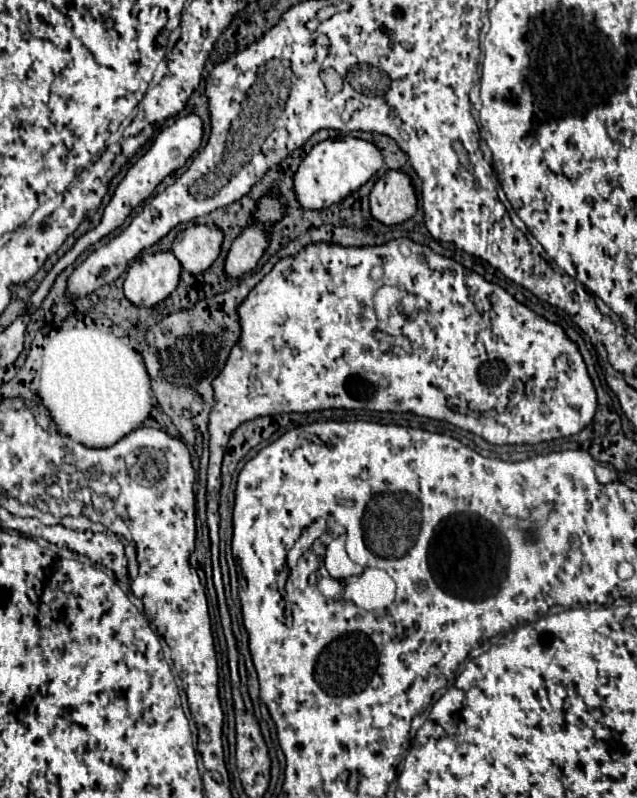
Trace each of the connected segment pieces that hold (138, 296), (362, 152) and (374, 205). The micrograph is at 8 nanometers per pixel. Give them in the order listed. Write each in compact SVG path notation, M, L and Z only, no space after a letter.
M171 252L143 254L127 270L123 282L125 298L137 308L153 308L177 288L179 274L181 264Z
M345 136L337 140L325 140L311 148L311 152L299 164L293 176L293 192L303 210L323 210L339 204L343 198L367 184L383 166L383 156L375 144Z
M399 170L385 172L369 194L369 210L373 220L387 226L409 220L417 210L417 198L409 176Z

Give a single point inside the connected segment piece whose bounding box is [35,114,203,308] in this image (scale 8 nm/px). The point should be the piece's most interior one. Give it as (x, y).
(173, 147)

